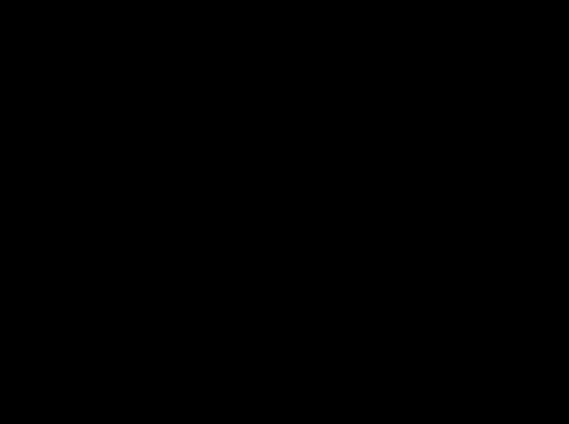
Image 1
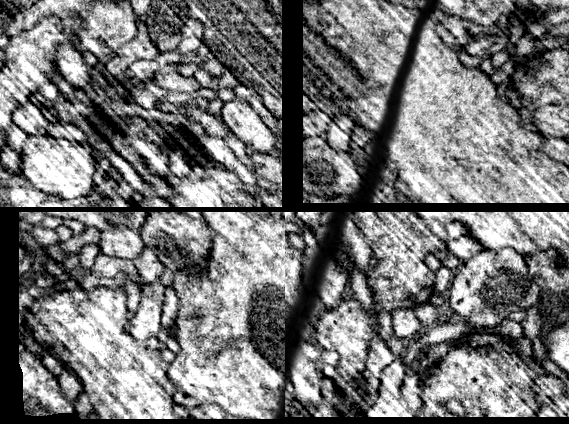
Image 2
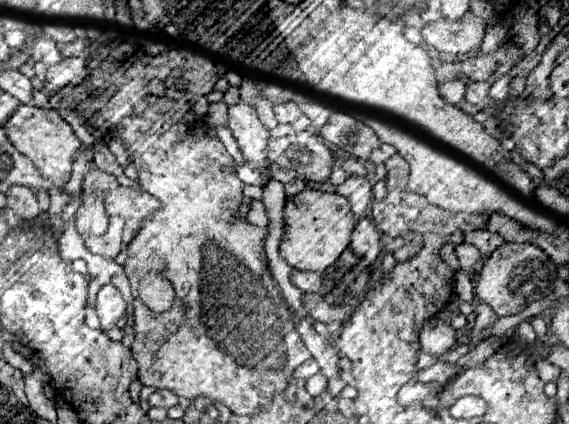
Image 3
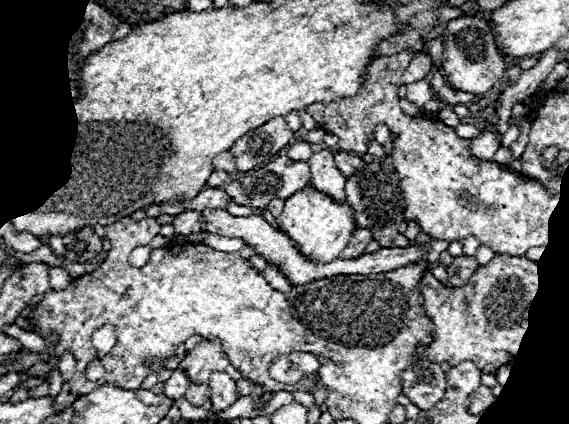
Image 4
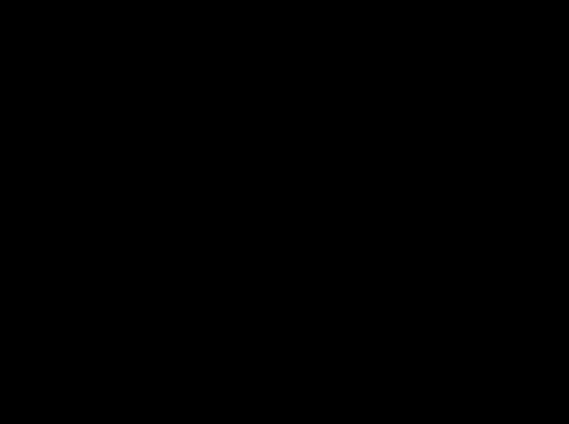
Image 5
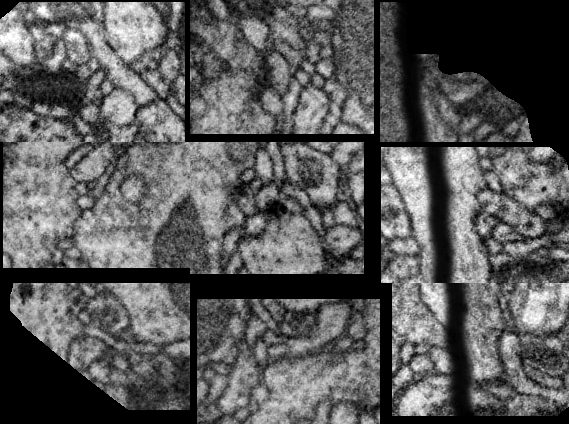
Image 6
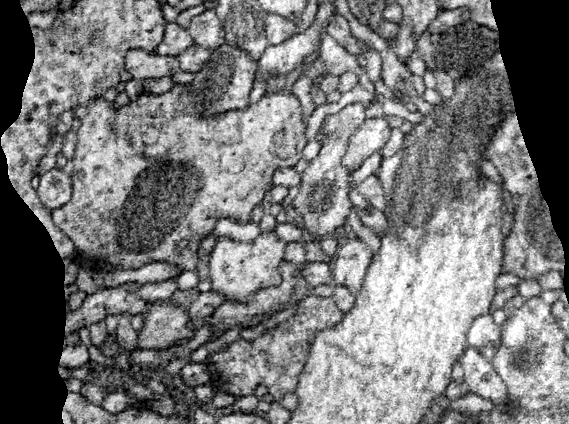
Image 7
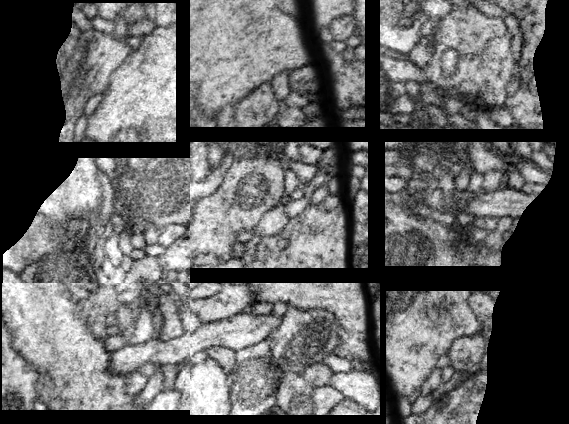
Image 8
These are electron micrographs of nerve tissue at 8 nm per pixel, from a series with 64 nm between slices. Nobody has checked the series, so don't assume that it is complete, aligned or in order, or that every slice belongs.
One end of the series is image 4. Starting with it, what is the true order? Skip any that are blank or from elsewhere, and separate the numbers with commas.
4, 3, 6, 2, 7, 8

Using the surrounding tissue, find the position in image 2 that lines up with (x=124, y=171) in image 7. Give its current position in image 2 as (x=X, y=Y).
(x=255, y=366)

